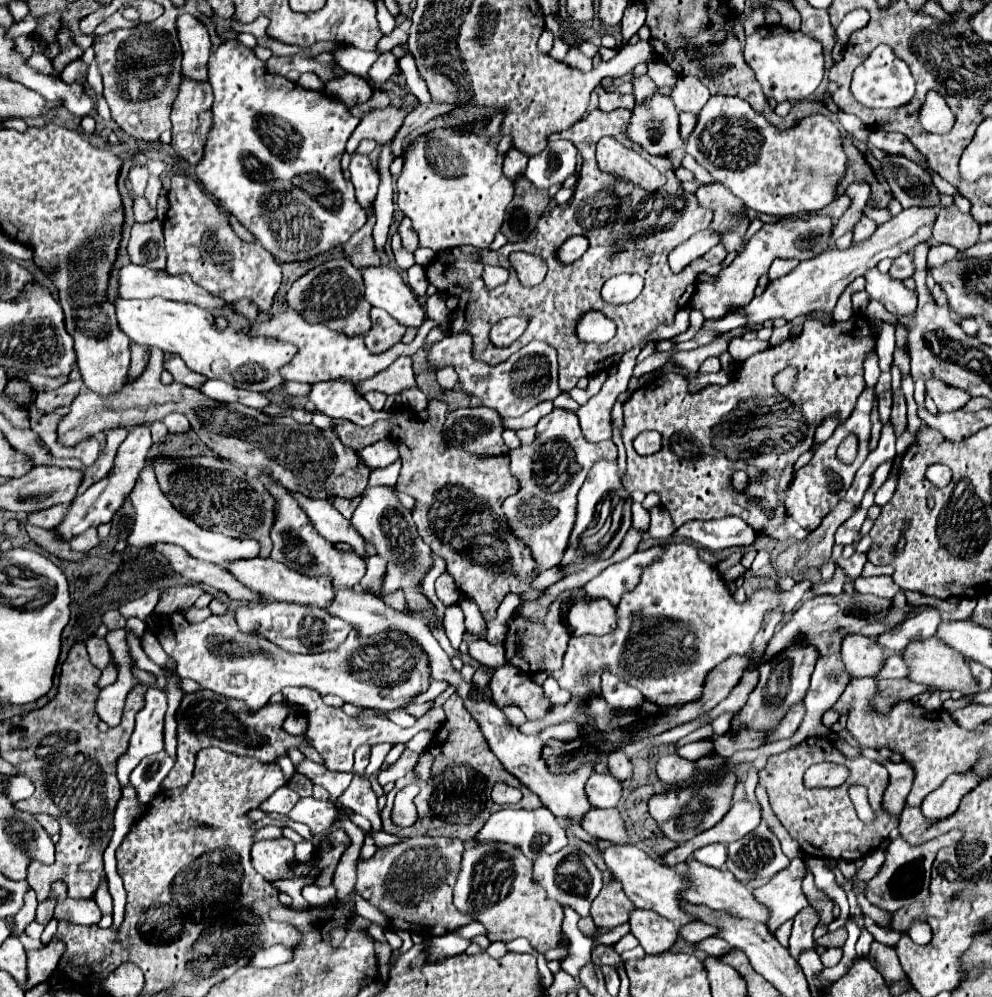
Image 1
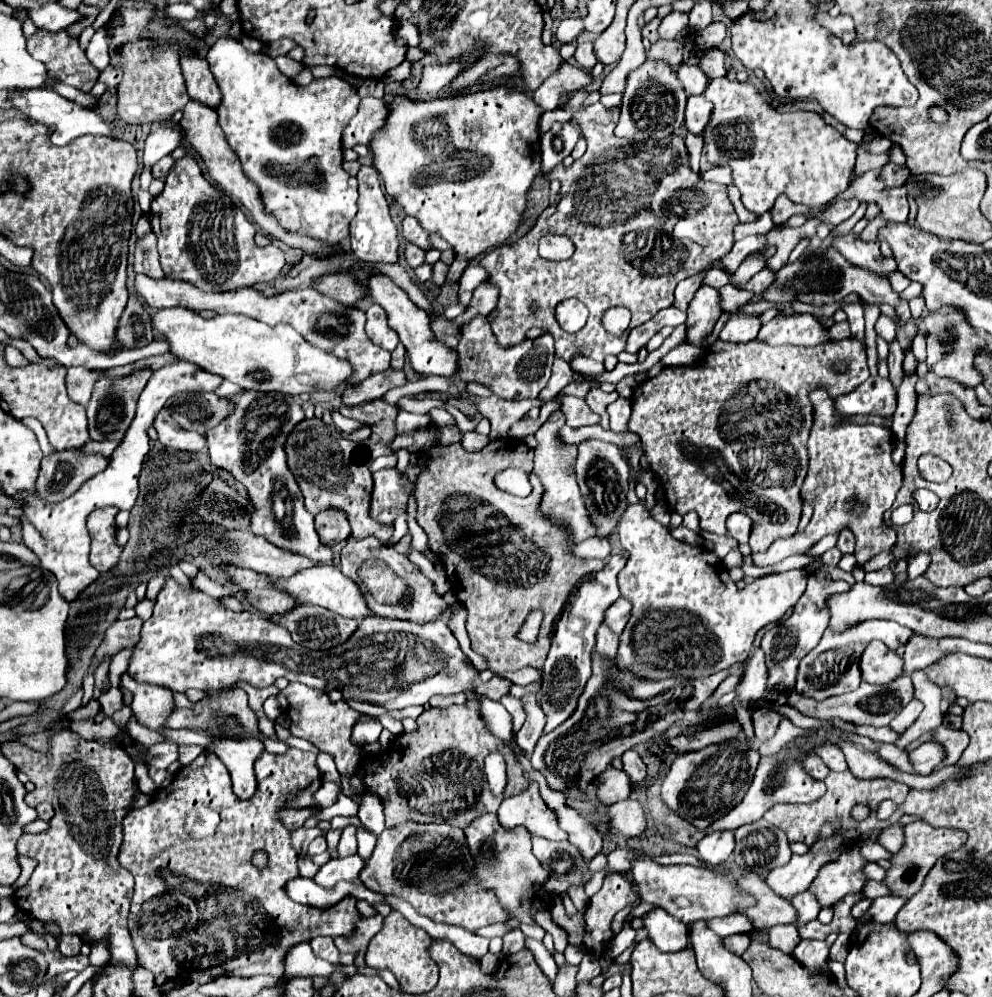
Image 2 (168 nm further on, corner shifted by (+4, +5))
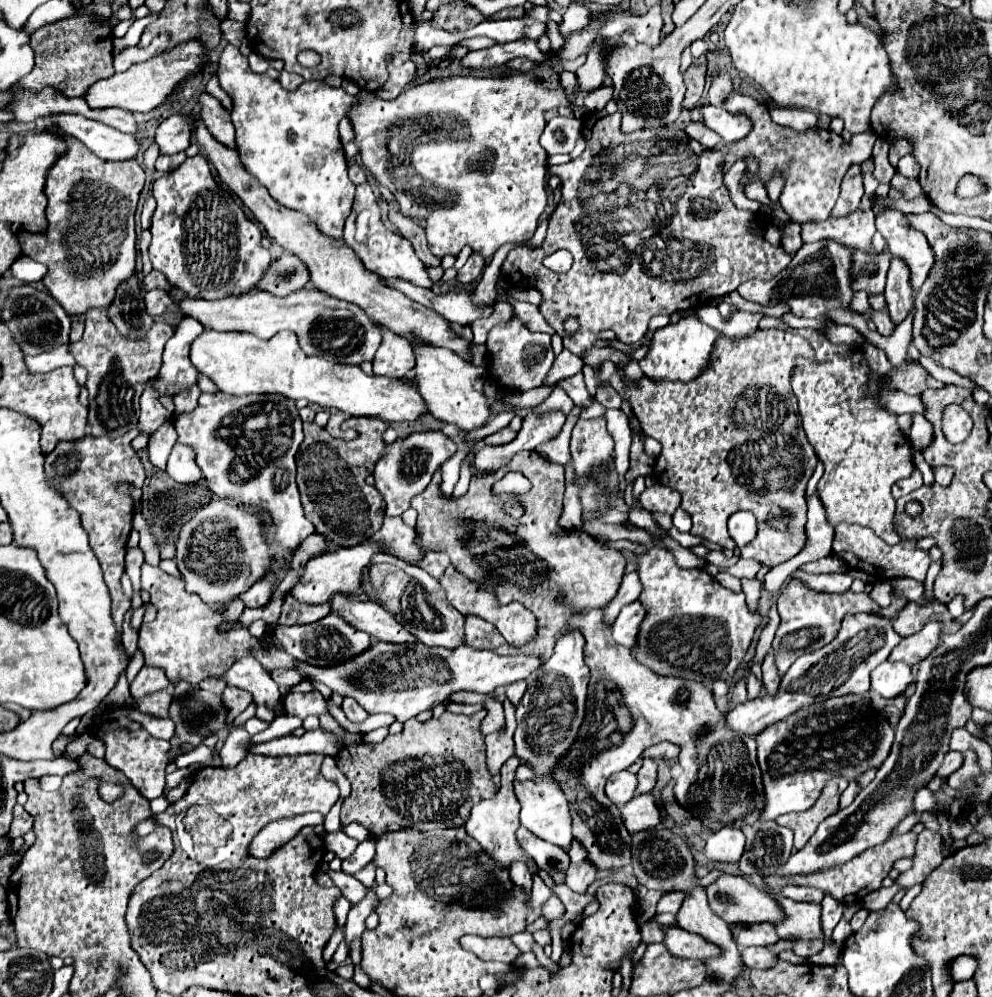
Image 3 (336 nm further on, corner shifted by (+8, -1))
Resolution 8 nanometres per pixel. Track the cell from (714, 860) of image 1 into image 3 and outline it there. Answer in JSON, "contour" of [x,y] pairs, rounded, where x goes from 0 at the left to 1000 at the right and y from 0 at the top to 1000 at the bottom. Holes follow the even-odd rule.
{"contour":[[[729,829],[721,834],[711,848],[711,860],[717,866],[743,866],[751,852],[751,838],[747,831],[741,829]]]}

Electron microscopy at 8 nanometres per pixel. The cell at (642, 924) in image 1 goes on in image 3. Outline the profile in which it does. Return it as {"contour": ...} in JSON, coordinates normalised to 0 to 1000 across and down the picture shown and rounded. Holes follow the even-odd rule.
{"contour":[[[682,930],[674,932],[668,946],[676,958],[686,962],[713,964],[713,960],[725,960],[725,952],[721,952],[717,944],[709,944],[709,940],[701,936],[693,936],[691,932],[682,932]]]}

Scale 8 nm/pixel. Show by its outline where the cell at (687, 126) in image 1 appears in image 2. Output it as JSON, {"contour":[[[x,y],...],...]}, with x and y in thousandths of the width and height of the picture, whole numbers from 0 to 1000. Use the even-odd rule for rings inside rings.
{"contour":[[[705,95],[705,97],[695,97],[693,107],[691,107],[691,127],[695,133],[707,133],[715,121],[717,115],[717,103]]]}

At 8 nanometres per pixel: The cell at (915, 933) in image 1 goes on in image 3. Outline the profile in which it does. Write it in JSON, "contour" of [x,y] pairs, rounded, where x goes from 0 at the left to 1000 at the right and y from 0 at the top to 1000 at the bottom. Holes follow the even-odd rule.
{"contour":[[[967,960],[963,962],[963,966],[959,968],[959,976],[963,980],[963,984],[971,984],[971,982],[979,982],[983,978],[983,960]]]}

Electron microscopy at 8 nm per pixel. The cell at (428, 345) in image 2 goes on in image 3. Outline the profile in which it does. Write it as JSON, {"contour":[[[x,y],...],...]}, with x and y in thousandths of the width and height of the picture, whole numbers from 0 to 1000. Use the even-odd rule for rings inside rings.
{"contour":[[[416,346],[416,350],[420,358],[420,366],[416,370],[420,390],[430,402],[434,416],[447,424],[459,426],[463,434],[473,434],[487,428],[495,420],[495,402],[487,394],[487,386],[491,380],[489,368],[471,364],[457,352],[436,346]]]}

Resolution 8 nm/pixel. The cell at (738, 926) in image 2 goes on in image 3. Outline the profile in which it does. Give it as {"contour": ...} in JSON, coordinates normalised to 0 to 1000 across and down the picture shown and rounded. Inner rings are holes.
{"contour":[[[763,926],[763,928],[745,928],[739,932],[739,942],[745,950],[755,948],[781,948],[785,938],[781,936],[779,926]]]}

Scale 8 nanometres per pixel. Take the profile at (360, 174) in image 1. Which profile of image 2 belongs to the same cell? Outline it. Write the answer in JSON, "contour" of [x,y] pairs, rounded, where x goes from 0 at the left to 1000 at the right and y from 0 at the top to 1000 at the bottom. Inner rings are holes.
{"contour":[[[364,165],[360,174],[362,182],[362,200],[360,200],[360,216],[354,224],[354,250],[364,262],[372,264],[398,264],[402,260],[402,242],[400,242],[400,228],[392,218],[392,206],[388,202],[386,190],[384,190],[384,176],[378,172],[376,165]]]}

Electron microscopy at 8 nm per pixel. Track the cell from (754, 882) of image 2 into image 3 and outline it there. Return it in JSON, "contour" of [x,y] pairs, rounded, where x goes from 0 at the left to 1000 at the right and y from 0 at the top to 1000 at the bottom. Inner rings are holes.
{"contour":[[[779,896],[779,898],[791,914],[791,922],[787,926],[781,926],[785,940],[793,944],[803,944],[803,942],[830,944],[832,942],[830,930],[828,930],[828,908],[803,906],[803,904],[791,902],[787,896]]]}

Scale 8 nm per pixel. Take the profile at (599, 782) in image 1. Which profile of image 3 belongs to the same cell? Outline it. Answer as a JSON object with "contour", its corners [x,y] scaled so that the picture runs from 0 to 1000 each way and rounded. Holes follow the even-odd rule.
{"contour":[[[624,773],[614,779],[610,793],[622,809],[628,809],[642,793],[642,777],[636,773]]]}

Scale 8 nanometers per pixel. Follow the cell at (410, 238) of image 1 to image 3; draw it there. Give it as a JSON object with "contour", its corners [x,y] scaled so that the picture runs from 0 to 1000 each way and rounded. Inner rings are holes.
{"contour":[[[392,212],[392,220],[394,224],[400,228],[402,236],[406,236],[408,240],[414,242],[420,258],[430,266],[430,268],[441,268],[445,266],[445,258],[439,258],[436,254],[432,254],[432,248],[430,248],[430,240],[428,240],[428,232],[422,224],[414,222],[412,218],[404,216],[402,212]]]}

